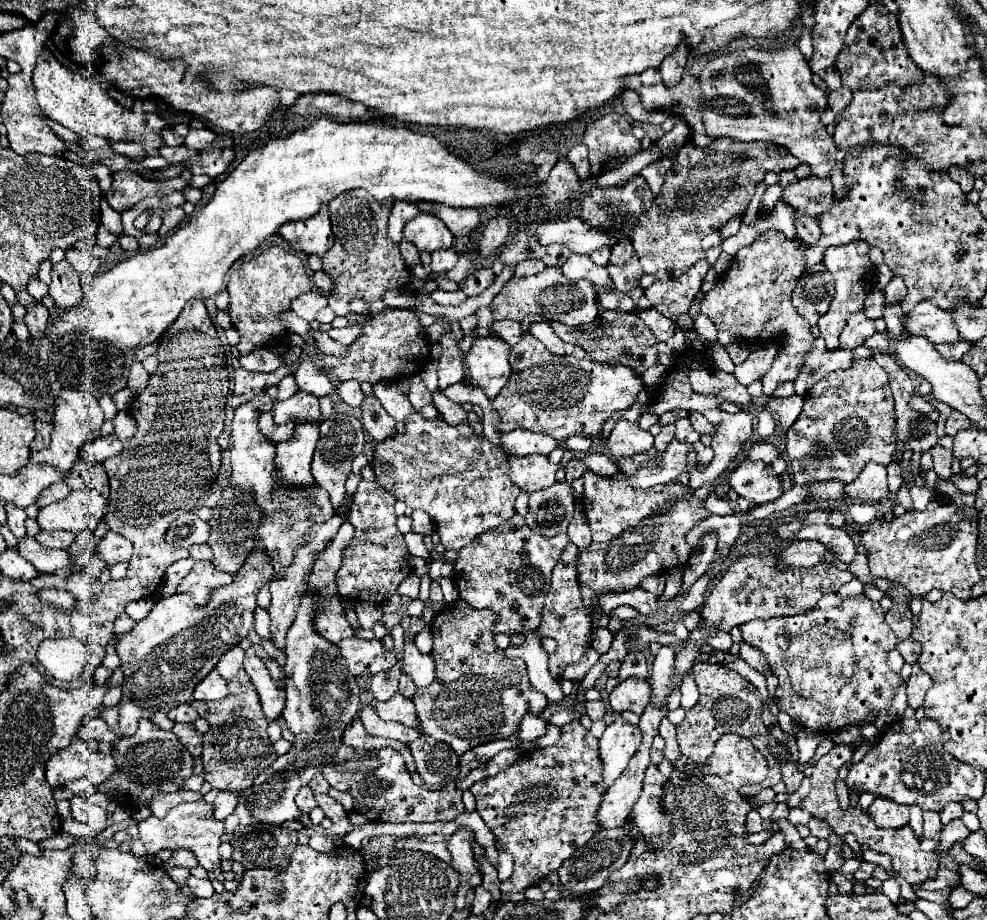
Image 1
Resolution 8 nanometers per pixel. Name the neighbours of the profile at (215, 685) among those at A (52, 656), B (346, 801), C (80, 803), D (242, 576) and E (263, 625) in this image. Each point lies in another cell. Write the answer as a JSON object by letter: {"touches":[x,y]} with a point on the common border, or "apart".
{"A":"apart","B":"apart","C":"apart","D":{"touches":[199,681]},"E":"apart"}

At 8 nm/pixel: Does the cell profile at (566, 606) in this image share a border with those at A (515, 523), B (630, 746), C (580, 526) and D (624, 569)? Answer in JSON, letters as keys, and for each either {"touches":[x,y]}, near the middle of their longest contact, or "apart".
{"A":{"touches":[548,592]},"B":"apart","C":{"touches":[574,545]},"D":{"touches":[575,569]}}

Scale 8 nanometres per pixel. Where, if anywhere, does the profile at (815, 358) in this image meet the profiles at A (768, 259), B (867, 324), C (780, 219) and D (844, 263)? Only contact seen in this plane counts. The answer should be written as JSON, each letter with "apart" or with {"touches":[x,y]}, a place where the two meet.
{"A":{"touches":[803,359]},"B":{"touches":[845,349]},"C":"apart","D":{"touches":[825,346]}}

